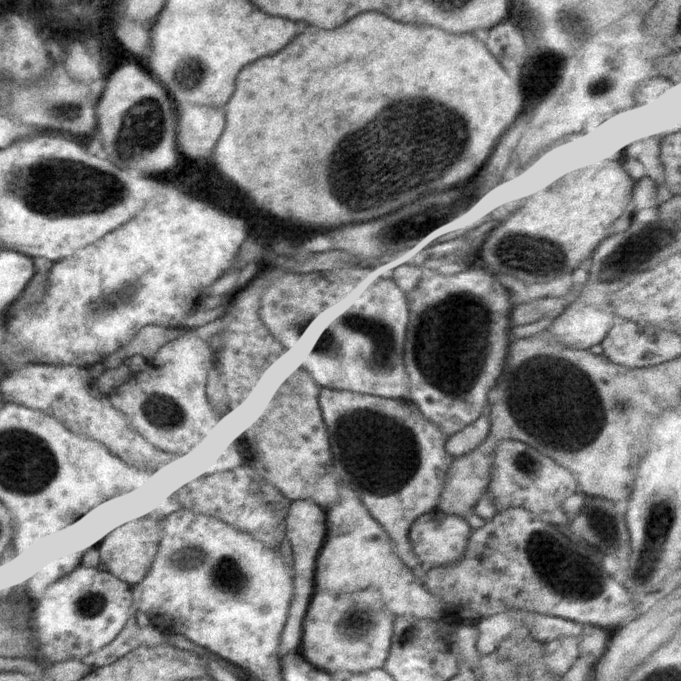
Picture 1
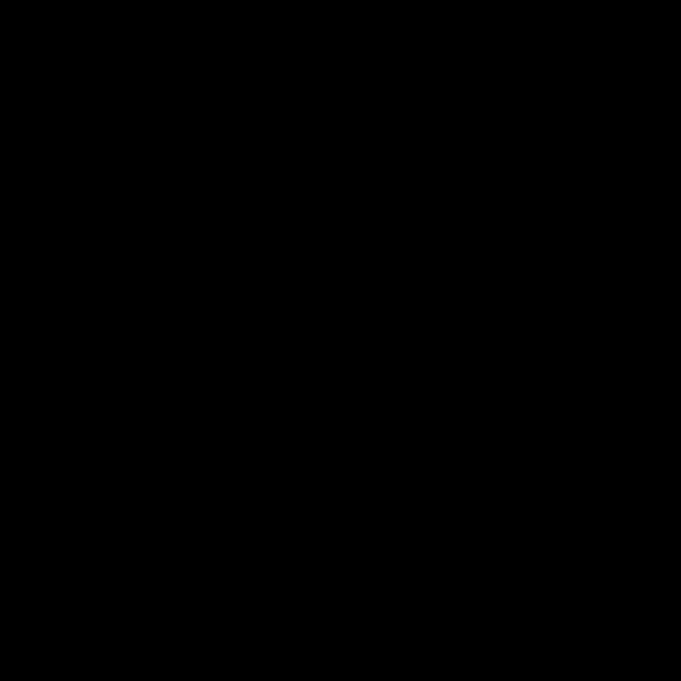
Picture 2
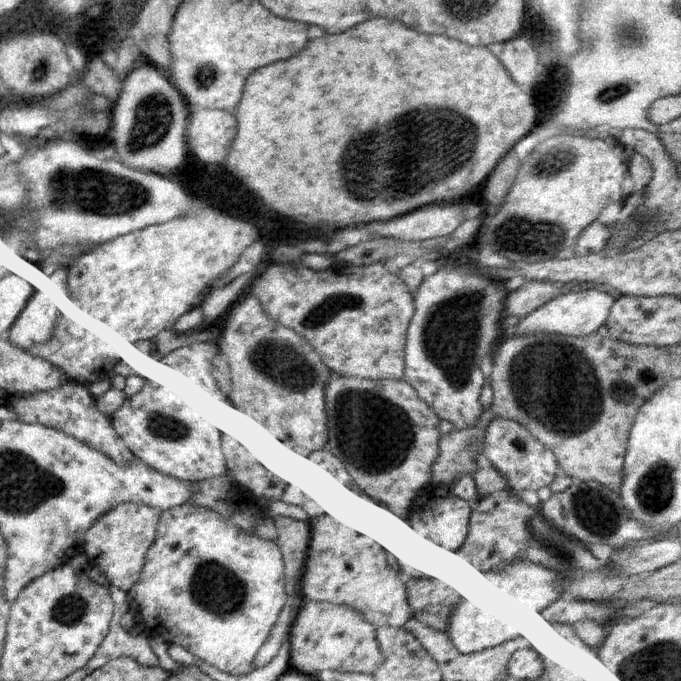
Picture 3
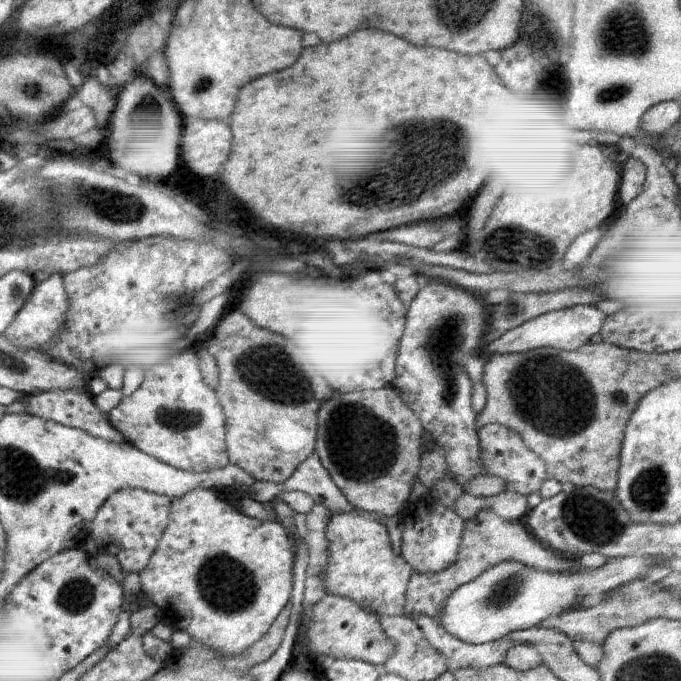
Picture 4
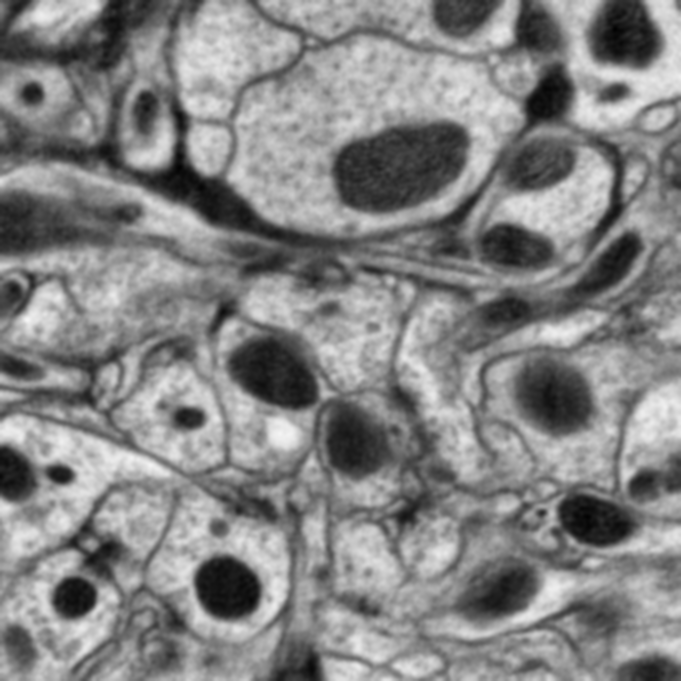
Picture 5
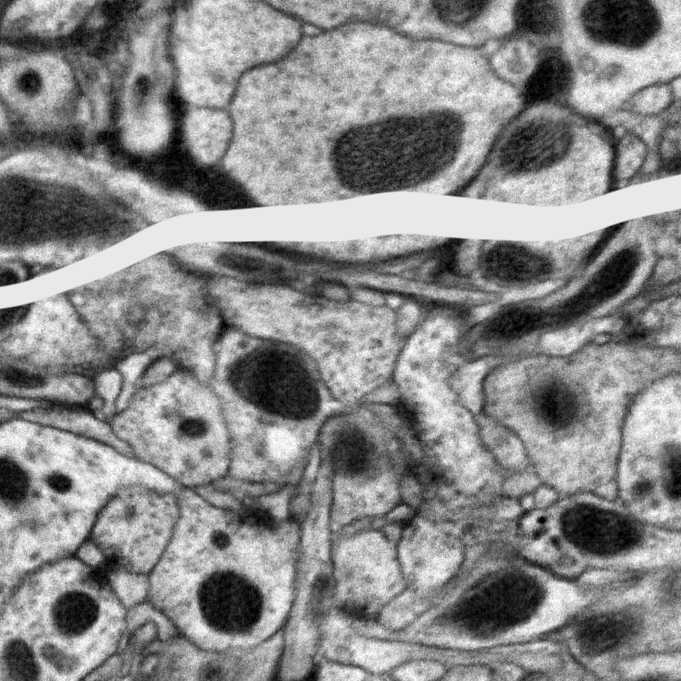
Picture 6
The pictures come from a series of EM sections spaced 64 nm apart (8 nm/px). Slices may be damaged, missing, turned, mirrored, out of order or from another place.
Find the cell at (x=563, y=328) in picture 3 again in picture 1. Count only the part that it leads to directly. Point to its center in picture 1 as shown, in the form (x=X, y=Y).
(x=586, y=322)

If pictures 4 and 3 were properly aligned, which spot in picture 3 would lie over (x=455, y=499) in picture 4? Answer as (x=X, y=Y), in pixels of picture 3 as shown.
(x=463, y=488)

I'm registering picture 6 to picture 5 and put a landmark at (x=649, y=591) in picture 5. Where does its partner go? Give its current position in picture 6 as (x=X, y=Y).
(x=651, y=606)

